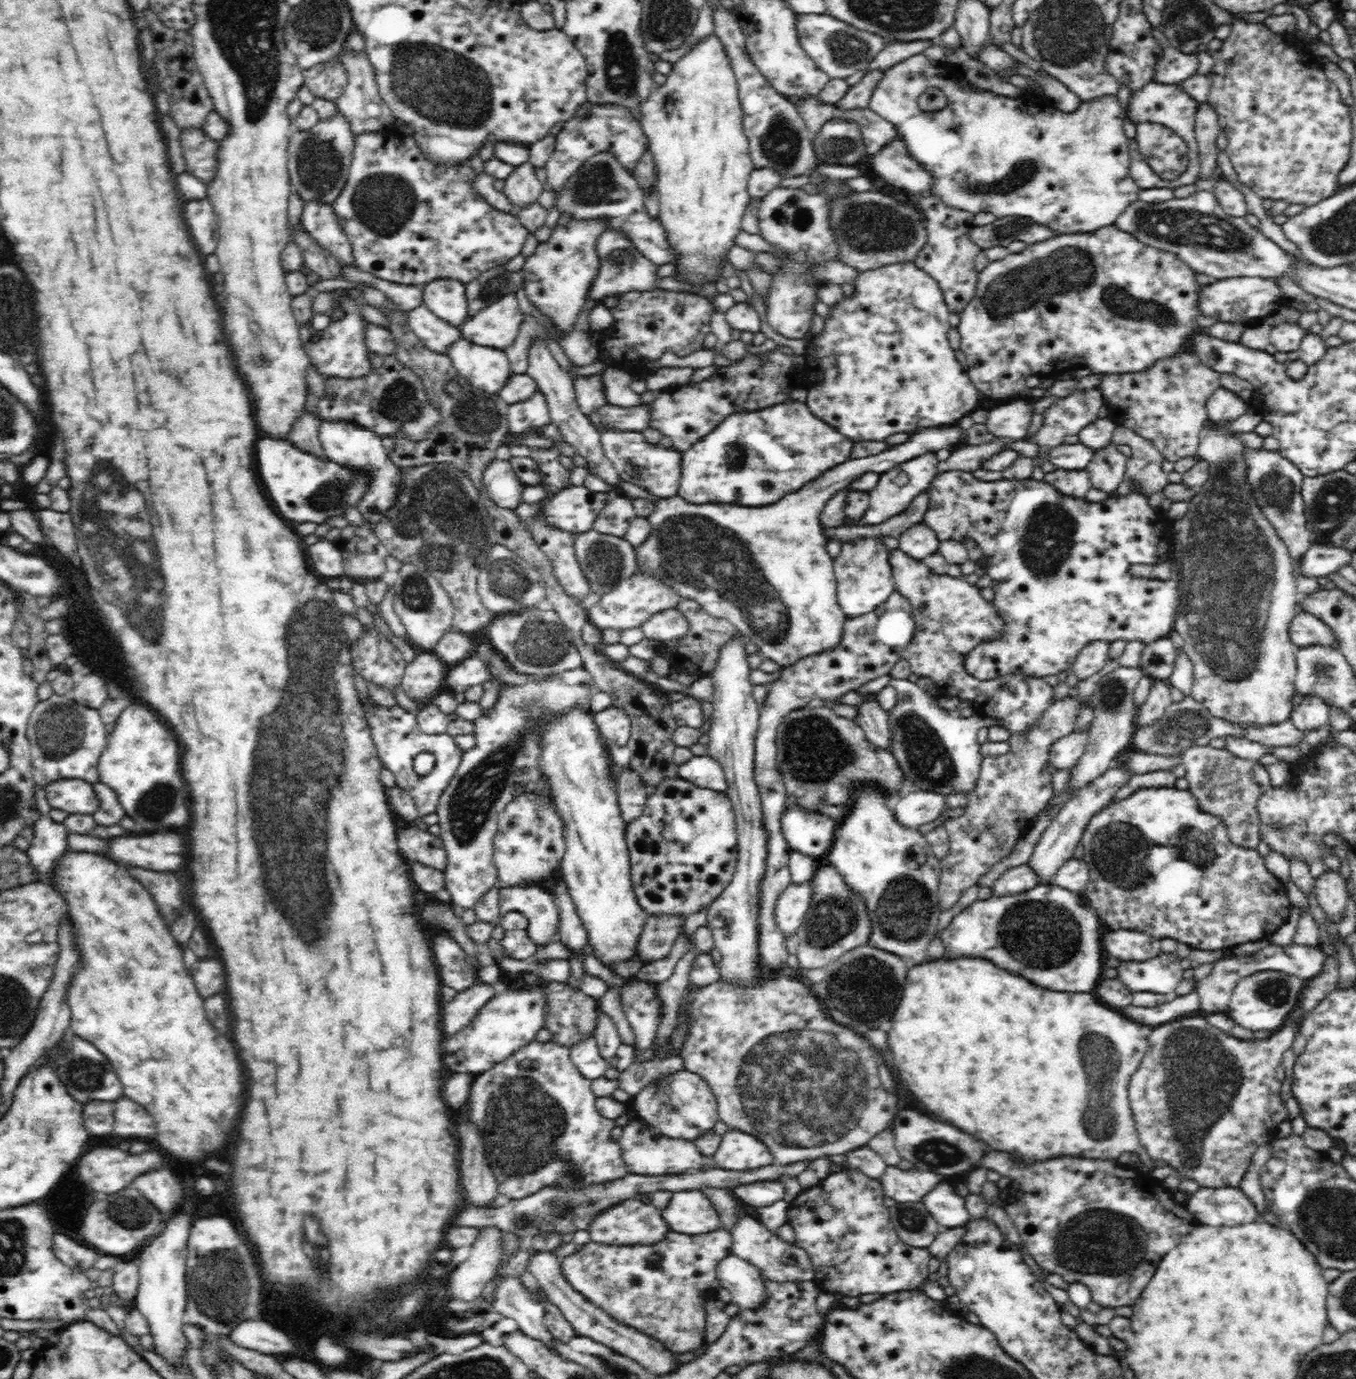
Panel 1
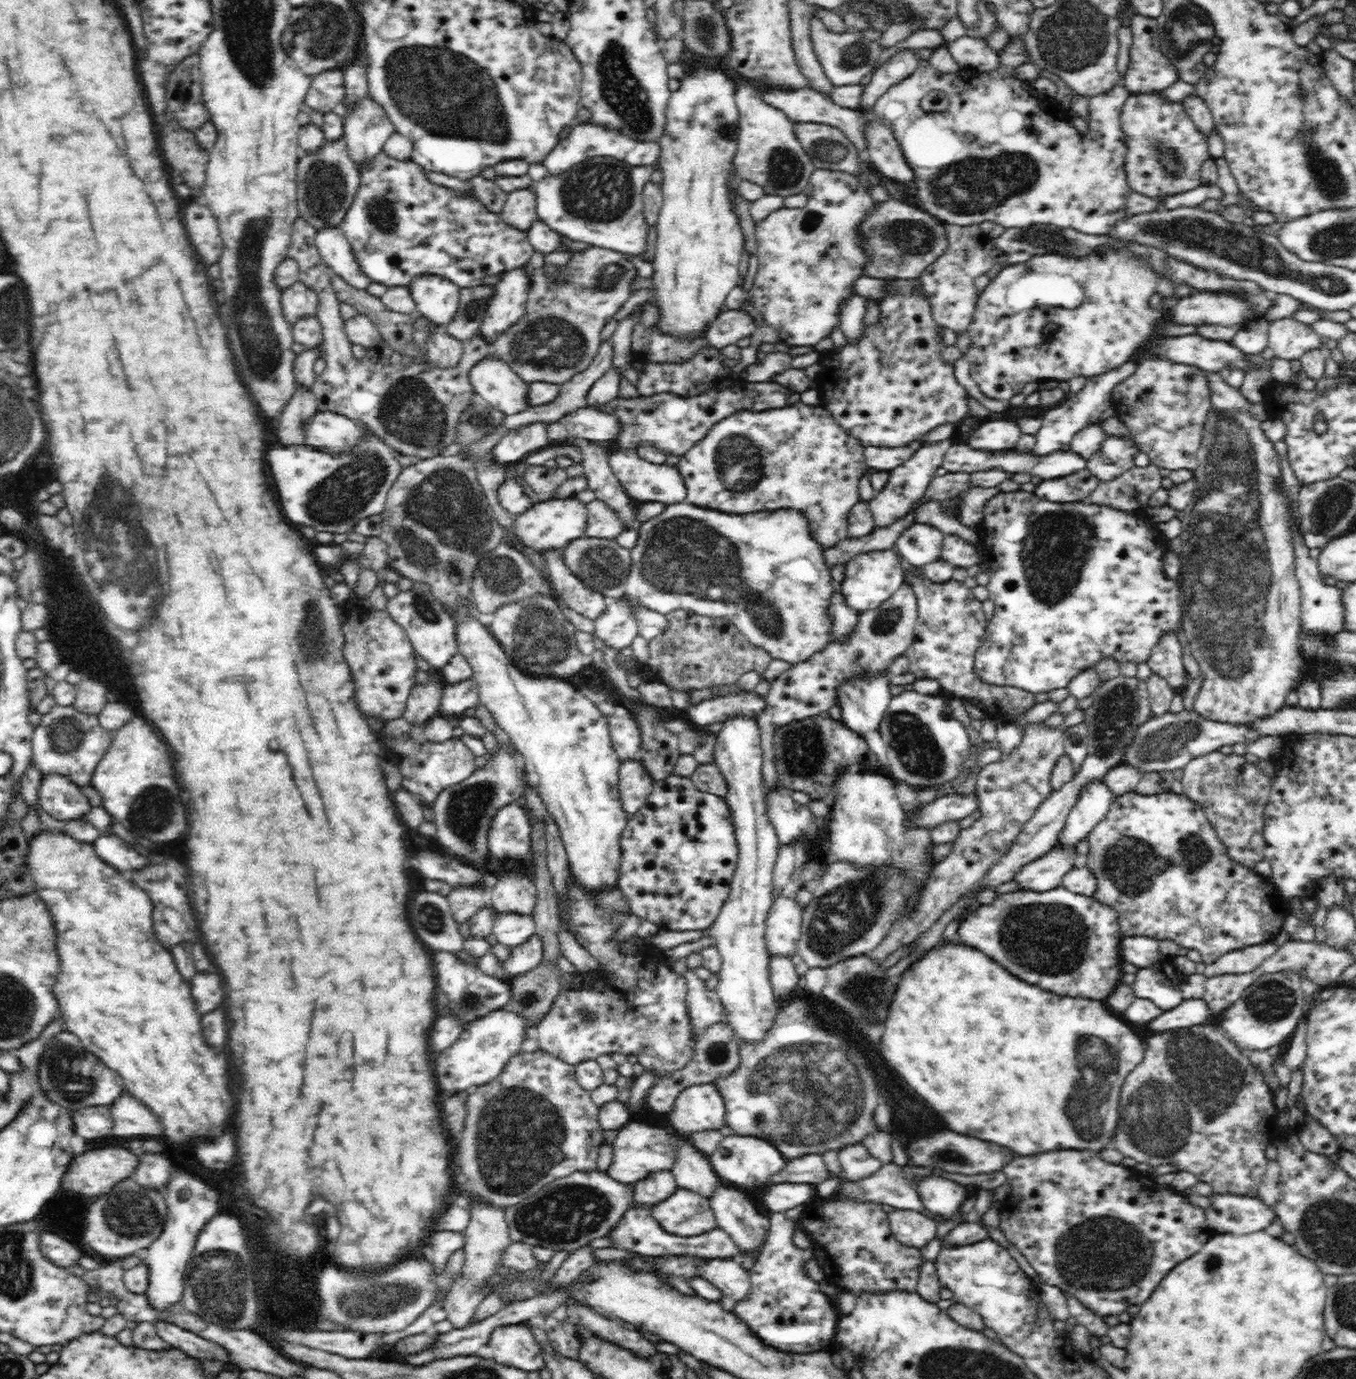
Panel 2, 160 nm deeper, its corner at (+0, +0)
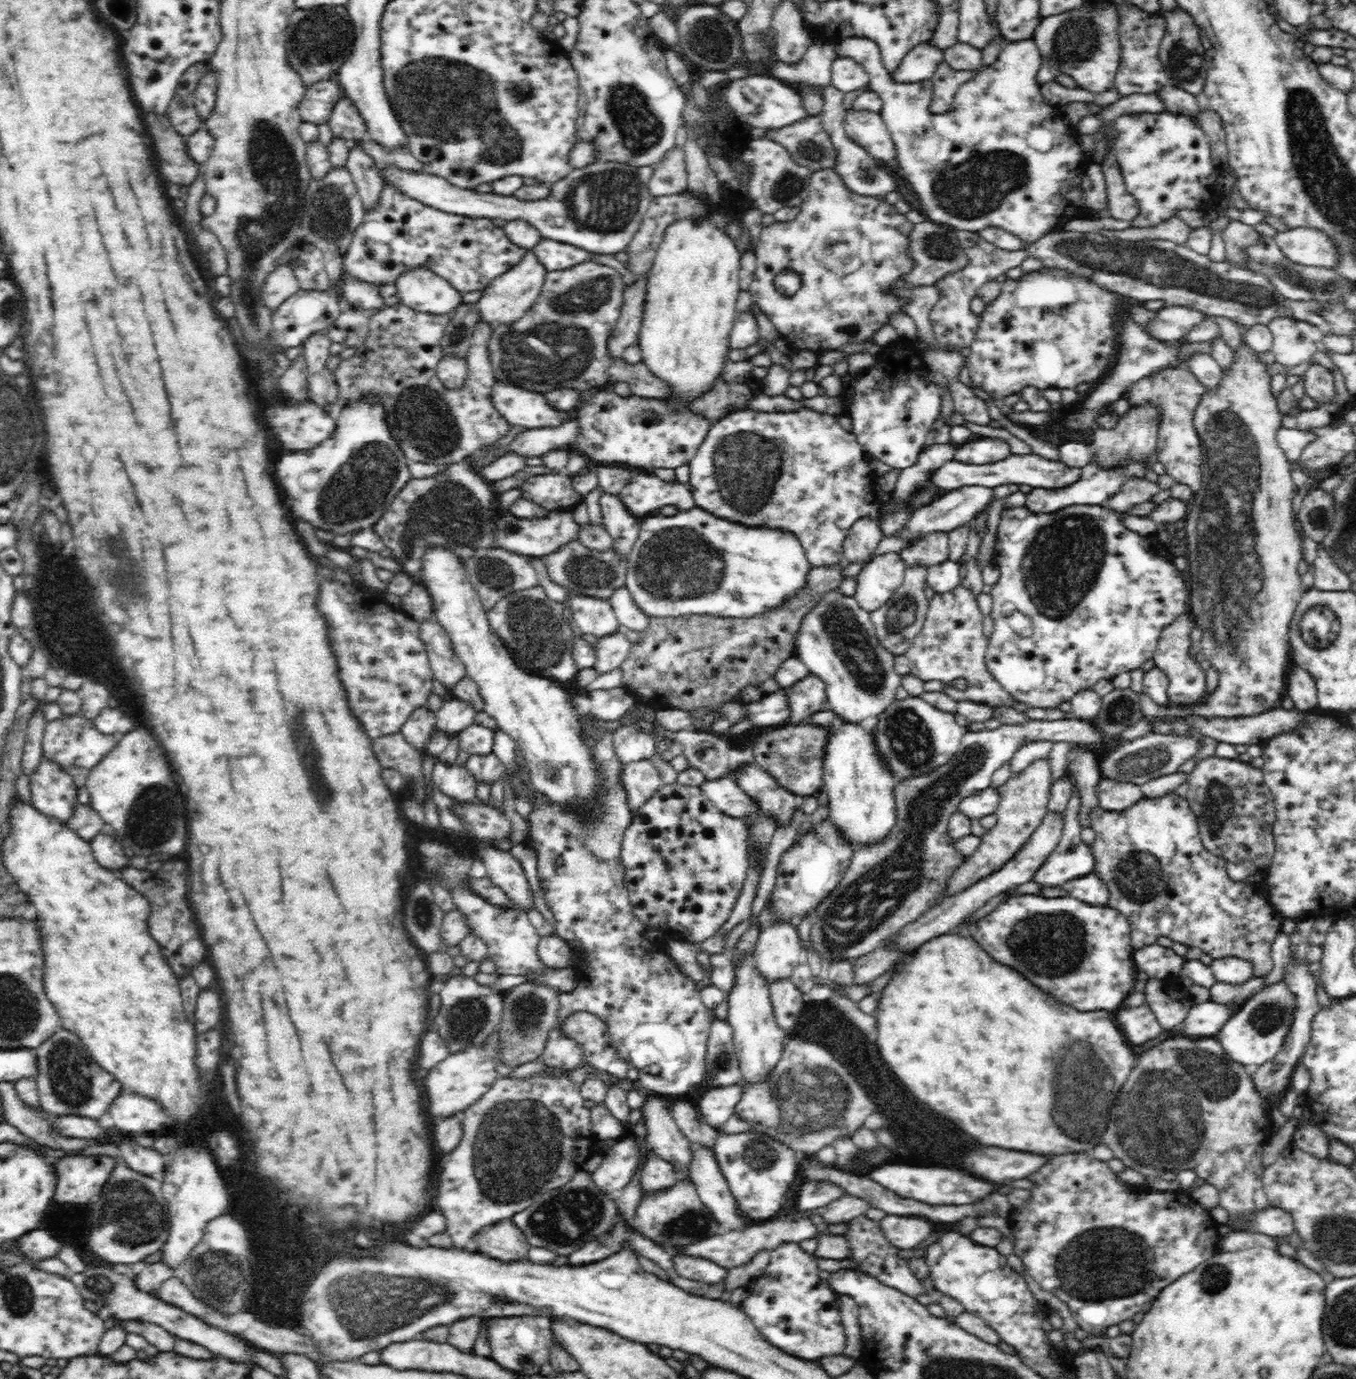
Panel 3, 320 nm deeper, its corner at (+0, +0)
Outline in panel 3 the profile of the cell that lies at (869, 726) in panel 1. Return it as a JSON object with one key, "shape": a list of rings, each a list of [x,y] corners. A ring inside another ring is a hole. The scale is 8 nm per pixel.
{"shape":[[[838,589],[822,596],[803,618],[794,642],[794,656],[797,656],[811,673],[822,679],[827,702],[832,705],[838,719],[846,722],[859,723],[870,716],[878,717],[895,701],[896,689],[901,686],[903,675],[895,671],[894,654],[880,644],[870,613],[857,604],[855,597],[844,595]]]}

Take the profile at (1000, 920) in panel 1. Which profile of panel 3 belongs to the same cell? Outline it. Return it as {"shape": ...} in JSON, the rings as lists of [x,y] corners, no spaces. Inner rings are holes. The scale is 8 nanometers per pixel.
{"shape":[[[1043,895],[1008,897],[987,916],[967,926],[968,933],[994,960],[1024,974],[1032,984],[1076,1010],[1108,1010],[1116,1013],[1124,999],[1134,991],[1137,968],[1134,968],[1131,928],[1124,915],[1108,906],[1092,906],[1079,899],[1046,898]]]}

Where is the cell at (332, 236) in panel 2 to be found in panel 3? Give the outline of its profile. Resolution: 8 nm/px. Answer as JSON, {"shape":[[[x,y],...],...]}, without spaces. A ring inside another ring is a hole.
{"shape":[[[346,271],[342,272],[342,282],[345,282],[343,296],[352,309],[376,313],[386,307],[376,285],[360,282],[359,279],[348,276]]]}

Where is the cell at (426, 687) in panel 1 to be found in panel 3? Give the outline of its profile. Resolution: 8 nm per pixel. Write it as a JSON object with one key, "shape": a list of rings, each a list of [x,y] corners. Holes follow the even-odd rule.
{"shape":[[[420,707],[412,711],[401,728],[401,733],[408,744],[416,747],[416,751],[423,755],[428,752],[427,746],[434,732],[436,732],[436,716],[430,710]]]}

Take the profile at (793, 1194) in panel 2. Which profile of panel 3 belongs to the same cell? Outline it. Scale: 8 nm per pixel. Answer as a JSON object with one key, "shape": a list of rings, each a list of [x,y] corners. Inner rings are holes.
{"shape":[[[812,1180],[804,1182],[796,1208],[798,1211],[812,1211],[833,1203],[839,1196],[848,1194],[843,1188],[827,1180]]]}

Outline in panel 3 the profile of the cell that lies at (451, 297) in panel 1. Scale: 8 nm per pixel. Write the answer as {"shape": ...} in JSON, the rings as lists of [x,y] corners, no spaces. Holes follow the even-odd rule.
{"shape":[[[412,269],[393,285],[397,289],[399,304],[411,310],[444,315],[451,314],[462,304],[462,294],[430,269]]]}

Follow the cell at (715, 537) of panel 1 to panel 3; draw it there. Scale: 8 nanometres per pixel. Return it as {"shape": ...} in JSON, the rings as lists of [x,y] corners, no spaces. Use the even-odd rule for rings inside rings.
{"shape":[[[700,507],[676,516],[654,514],[640,519],[639,535],[627,560],[625,586],[640,610],[649,617],[714,615],[752,618],[786,604],[806,584],[811,569],[799,539],[789,531],[748,528],[720,520]]]}

